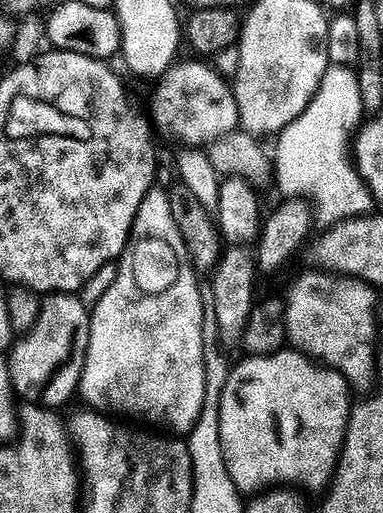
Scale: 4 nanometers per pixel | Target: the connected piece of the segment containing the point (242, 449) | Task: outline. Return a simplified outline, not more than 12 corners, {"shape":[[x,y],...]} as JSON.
{"shape":[[296,351],[232,366],[219,435],[241,495],[328,490],[349,385]]}

